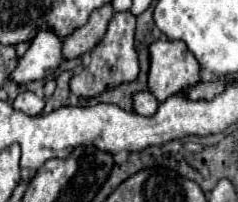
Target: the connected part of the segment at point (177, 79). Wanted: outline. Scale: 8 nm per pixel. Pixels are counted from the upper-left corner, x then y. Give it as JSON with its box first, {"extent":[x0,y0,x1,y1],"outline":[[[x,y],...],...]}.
{"extent":[148,39,200,103],"outline":[[[158,39],[150,45],[148,87],[160,103],[200,81],[200,65],[182,41]]]}

